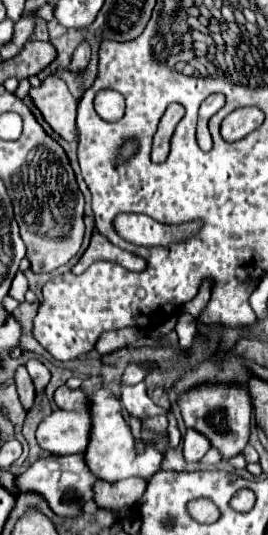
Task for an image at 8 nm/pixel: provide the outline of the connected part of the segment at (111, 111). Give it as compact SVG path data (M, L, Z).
M101 91L95 97L95 111L105 119L105 121L117 121L123 117L125 101L121 93L117 91Z

